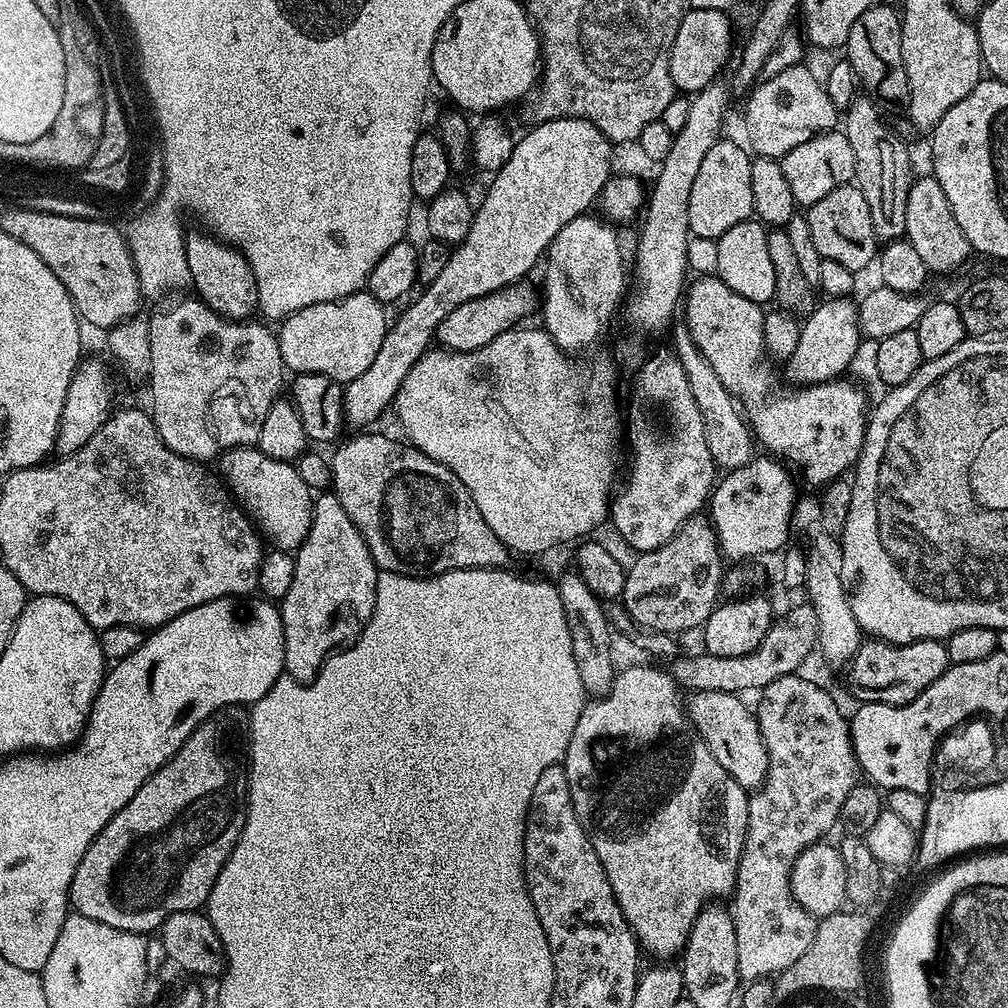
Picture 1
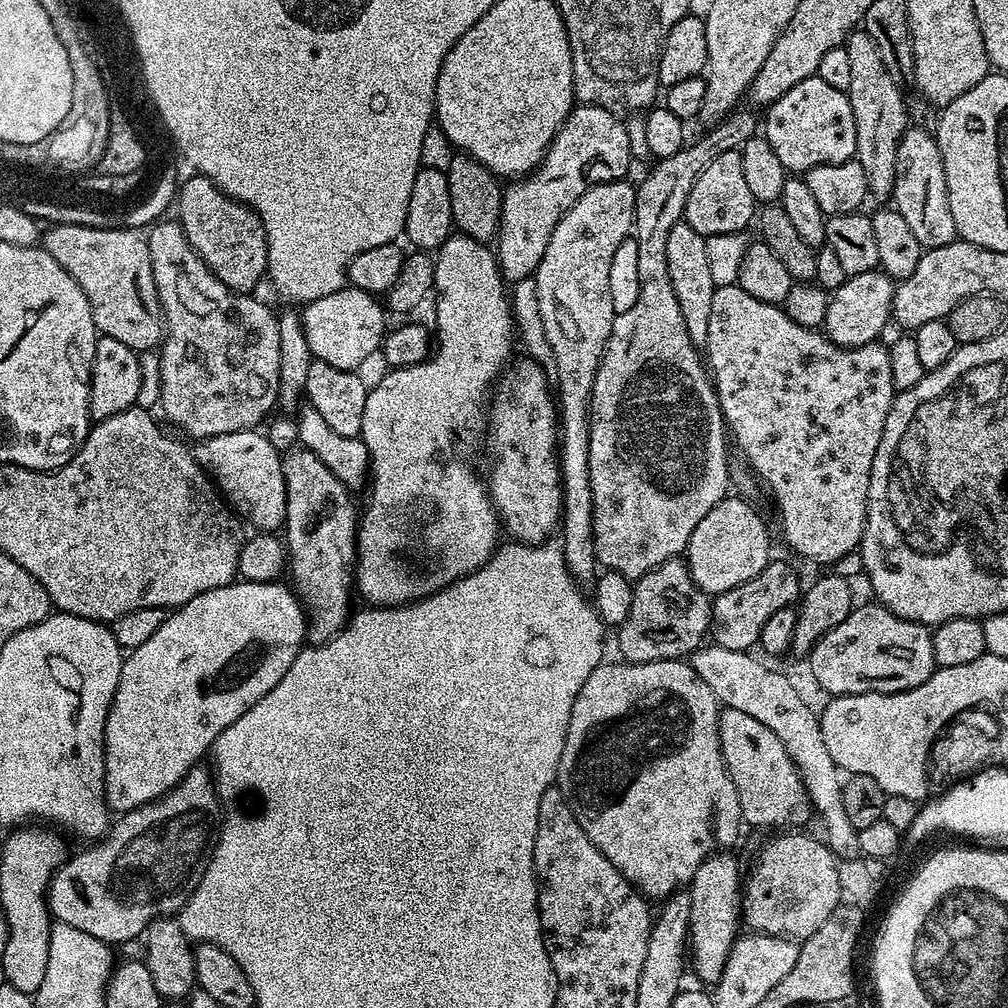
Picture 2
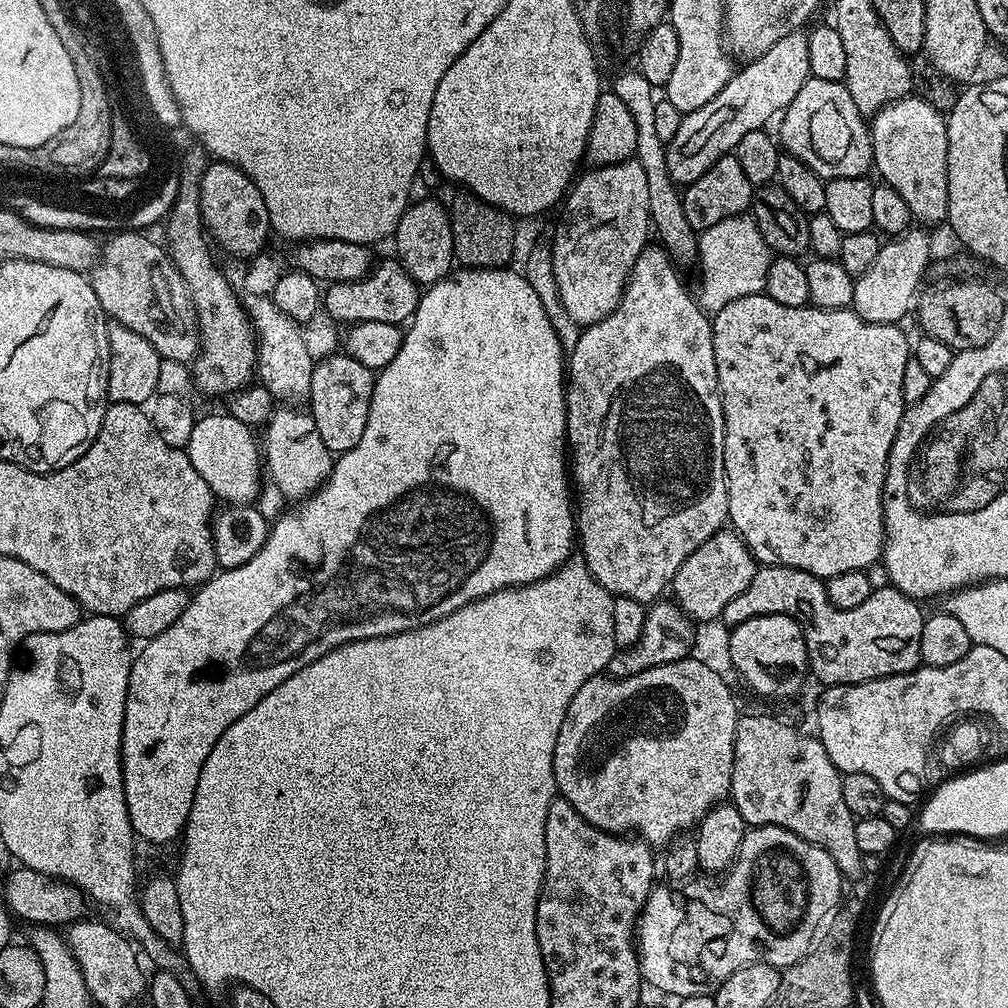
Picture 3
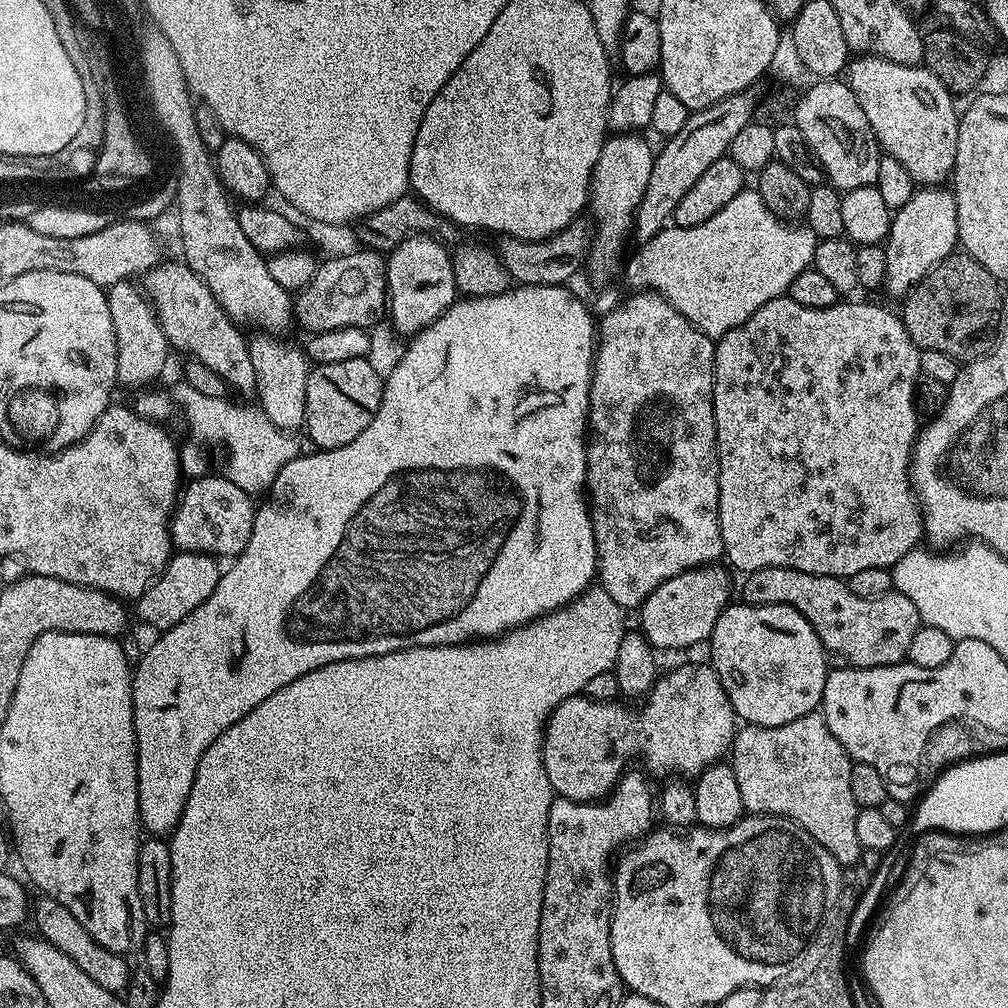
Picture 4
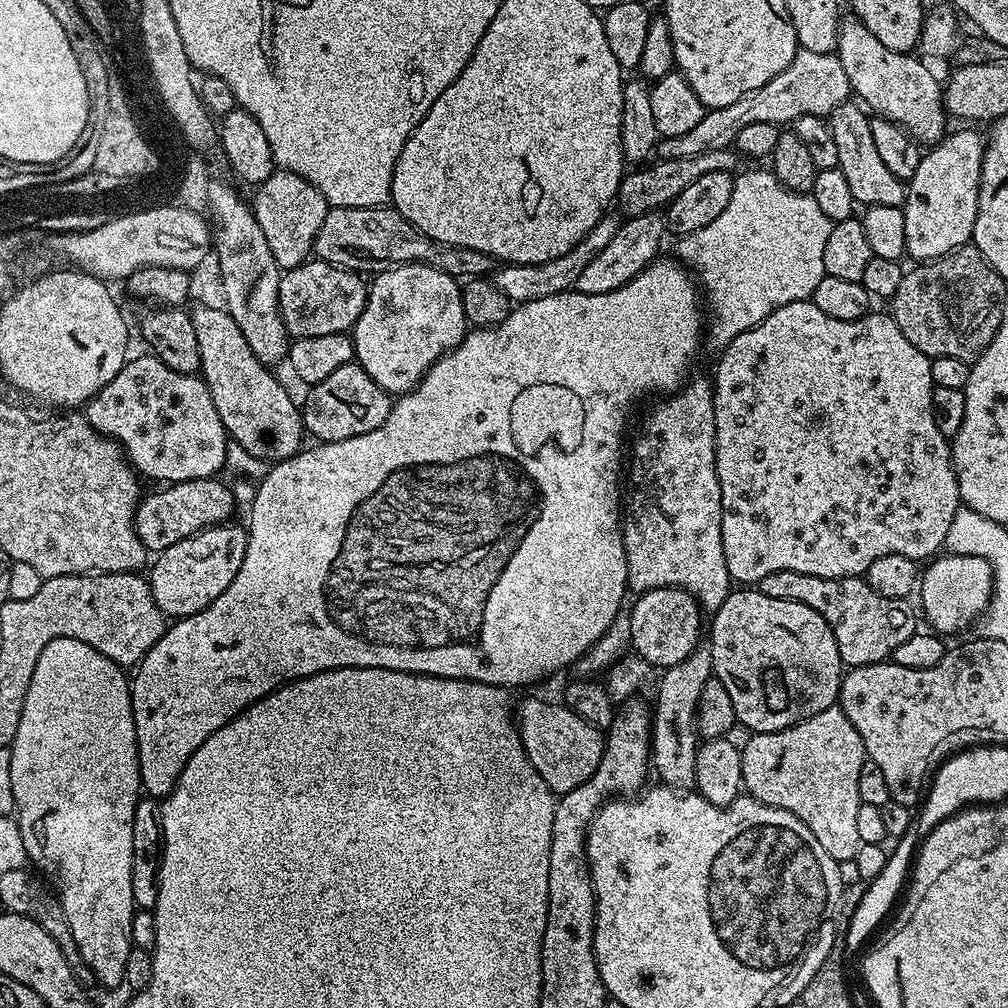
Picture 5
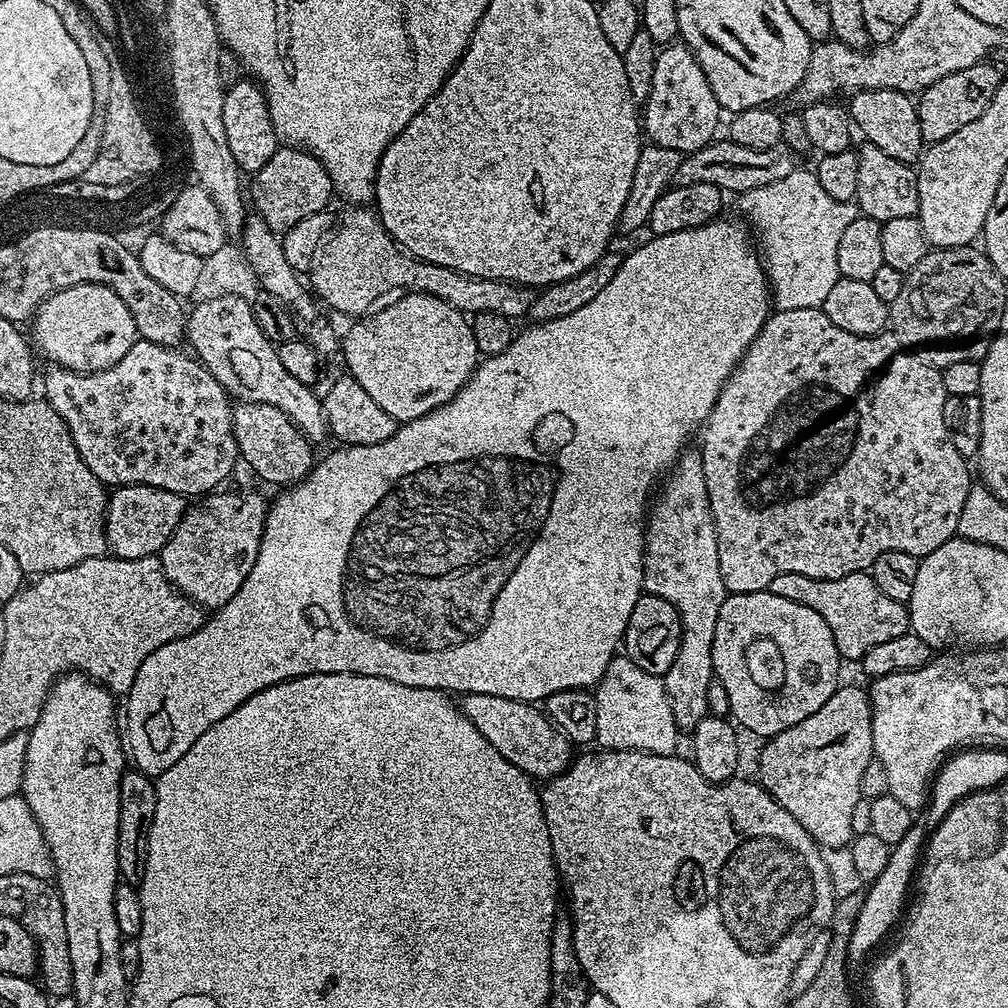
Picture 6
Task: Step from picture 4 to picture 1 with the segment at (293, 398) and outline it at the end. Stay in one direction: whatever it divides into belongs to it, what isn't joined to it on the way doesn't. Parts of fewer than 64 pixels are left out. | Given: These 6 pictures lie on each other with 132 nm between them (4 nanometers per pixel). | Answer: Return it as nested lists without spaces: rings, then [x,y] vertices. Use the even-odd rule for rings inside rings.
[[[320,494],[313,499],[312,502],[312,521],[310,522],[310,534],[306,534],[304,544],[301,548],[296,549],[295,553],[296,565],[294,566],[294,582],[290,582],[290,590],[286,590],[284,599],[279,601],[280,617],[282,618],[282,626],[284,627],[284,670],[287,675],[294,679],[307,682],[313,680],[320,673],[320,668],[324,665],[325,660],[332,655],[333,652],[343,649],[352,643],[360,631],[368,625],[369,618],[374,614],[374,602],[376,601],[376,577],[378,569],[374,558],[370,554],[370,550],[366,546],[366,542],[362,538],[362,534],[358,530],[358,526],[354,526],[354,522],[350,522],[350,514],[346,514],[346,510],[342,510],[342,502],[338,502],[335,494]]]

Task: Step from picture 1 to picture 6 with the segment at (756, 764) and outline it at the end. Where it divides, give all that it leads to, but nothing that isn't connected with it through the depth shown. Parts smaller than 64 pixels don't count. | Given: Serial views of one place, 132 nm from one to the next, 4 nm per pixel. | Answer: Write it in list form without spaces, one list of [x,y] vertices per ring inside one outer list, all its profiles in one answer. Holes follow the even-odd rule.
[[[841,683],[830,698],[826,698],[826,706],[810,718],[802,718],[798,726],[790,726],[790,730],[782,730],[771,737],[768,744],[760,752],[760,777],[758,783],[765,788],[776,801],[810,834],[821,849],[846,848],[852,843],[852,819],[854,806],[862,799],[860,787],[862,774],[866,766],[873,760],[872,747],[872,701],[869,693],[864,692],[856,684]]]

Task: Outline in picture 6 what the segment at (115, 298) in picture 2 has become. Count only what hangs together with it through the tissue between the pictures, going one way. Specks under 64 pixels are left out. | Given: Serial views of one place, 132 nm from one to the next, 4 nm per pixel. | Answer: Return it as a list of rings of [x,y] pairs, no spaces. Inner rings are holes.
[[[240,402],[232,409],[232,425],[238,442],[240,460],[248,463],[268,484],[291,486],[312,471],[313,441],[294,426],[294,422],[278,406]]]

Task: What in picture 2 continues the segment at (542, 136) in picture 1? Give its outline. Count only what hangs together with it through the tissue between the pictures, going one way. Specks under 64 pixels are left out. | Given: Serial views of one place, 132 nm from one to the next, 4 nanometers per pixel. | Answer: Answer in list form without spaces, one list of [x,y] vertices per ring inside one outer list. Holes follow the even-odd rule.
[[[580,104],[573,107],[572,115],[564,121],[562,127],[556,132],[556,137],[552,139],[552,144],[548,147],[544,154],[544,159],[541,160],[539,166],[534,172],[529,172],[523,178],[516,178],[511,181],[512,184],[503,189],[501,198],[501,214],[500,225],[494,237],[494,248],[498,253],[498,265],[500,268],[500,275],[504,277],[505,281],[515,282],[517,280],[529,279],[535,273],[538,262],[542,262],[542,254],[546,254],[546,246],[550,246],[550,234],[554,234],[554,226],[558,226],[558,222],[562,222],[562,218],[566,214],[566,210],[570,210],[570,206],[574,206],[574,202],[578,202],[578,198],[582,198],[582,194],[586,194],[588,188],[593,188],[599,184],[606,182],[614,182],[615,180],[625,179],[629,174],[628,167],[633,167],[634,161],[632,159],[632,151],[630,150],[630,138],[628,137],[627,123],[617,113],[606,110],[601,104]]]

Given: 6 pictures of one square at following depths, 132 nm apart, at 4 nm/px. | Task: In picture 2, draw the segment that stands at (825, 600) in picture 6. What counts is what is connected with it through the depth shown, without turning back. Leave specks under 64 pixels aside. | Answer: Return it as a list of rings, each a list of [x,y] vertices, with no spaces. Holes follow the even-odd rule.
[[[773,559],[762,574],[754,574],[750,582],[742,582],[742,586],[734,586],[734,590],[726,590],[712,600],[711,639],[716,646],[726,647],[727,650],[747,652],[755,649],[760,642],[762,626],[766,626],[766,618],[780,608],[795,605],[801,595],[802,583],[796,577],[795,570]],[[871,603],[853,607],[851,614],[816,644],[814,667],[818,683],[829,697],[914,690],[937,669],[929,625],[903,620],[883,604]]]

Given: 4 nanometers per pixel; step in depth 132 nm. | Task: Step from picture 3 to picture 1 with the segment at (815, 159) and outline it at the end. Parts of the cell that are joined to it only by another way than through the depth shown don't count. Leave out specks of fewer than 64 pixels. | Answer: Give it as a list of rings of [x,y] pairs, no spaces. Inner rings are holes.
[[[808,66],[782,70],[782,74],[774,74],[774,78],[760,80],[746,99],[746,144],[756,156],[782,158],[794,150],[794,146],[802,146],[802,142],[810,142],[810,138],[818,134],[833,131],[838,124],[838,110],[834,102],[830,102],[830,94],[826,94],[821,77],[815,76]]]

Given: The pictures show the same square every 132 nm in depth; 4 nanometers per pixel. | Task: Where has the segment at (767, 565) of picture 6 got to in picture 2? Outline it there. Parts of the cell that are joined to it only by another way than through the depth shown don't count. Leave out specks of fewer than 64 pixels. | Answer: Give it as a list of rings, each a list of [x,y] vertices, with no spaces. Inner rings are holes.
[[[739,283],[727,284],[714,290],[714,303],[710,305],[710,330],[706,345],[706,364],[714,381],[716,396],[720,400],[720,409],[724,415],[727,431],[736,435],[734,448],[744,455],[743,463],[754,473],[757,481],[768,487],[772,500],[776,503],[776,512],[780,515],[780,532],[784,540],[804,560],[813,560],[816,564],[836,564],[843,556],[848,556],[860,547],[860,539],[864,533],[866,522],[866,506],[868,505],[868,487],[870,486],[870,470],[874,466],[874,454],[878,450],[878,442],[882,442],[882,426],[886,422],[886,414],[890,414],[890,406],[897,393],[890,378],[890,358],[888,348],[880,342],[863,344],[857,348],[840,348],[833,340],[829,340],[823,331],[806,326],[798,326],[784,313],[783,307],[767,304],[754,294],[746,294]]]

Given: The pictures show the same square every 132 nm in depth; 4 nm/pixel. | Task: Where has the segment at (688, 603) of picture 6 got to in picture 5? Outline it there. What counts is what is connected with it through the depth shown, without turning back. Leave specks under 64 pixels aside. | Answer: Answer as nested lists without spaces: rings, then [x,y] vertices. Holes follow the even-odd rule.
[[[695,376],[649,410],[636,441],[633,444],[631,441],[622,527],[628,586],[633,593],[655,588],[681,588],[698,601],[705,613],[711,614],[726,602],[729,592],[733,591],[734,581],[726,570],[726,554],[722,550],[722,490],[716,473],[713,381],[709,377],[707,380],[704,376]],[[697,646],[686,658],[682,658],[682,662],[678,662],[674,666],[663,669],[660,680],[660,685],[656,688],[656,704],[654,700],[654,711],[652,714],[652,759],[651,767],[660,775],[659,783],[665,788],[674,788],[677,790],[692,790],[696,787],[696,750],[698,747],[698,729],[696,727],[696,711],[698,710],[698,702],[702,698],[702,690],[706,687],[706,682],[713,679],[714,673],[712,670],[712,649],[708,646]]]

